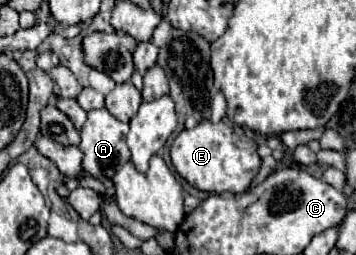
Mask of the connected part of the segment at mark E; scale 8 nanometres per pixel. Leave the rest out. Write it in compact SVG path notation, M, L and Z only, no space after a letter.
M201 121L195 129L183 129L175 141L171 143L171 161L175 171L195 189L199 191L207 191L207 193L243 193L249 189L253 177L257 175L259 167L261 167L261 159L257 155L257 143L253 139L249 139L245 133L237 131L233 125L229 125L227 121L221 123L211 123L211 121Z

